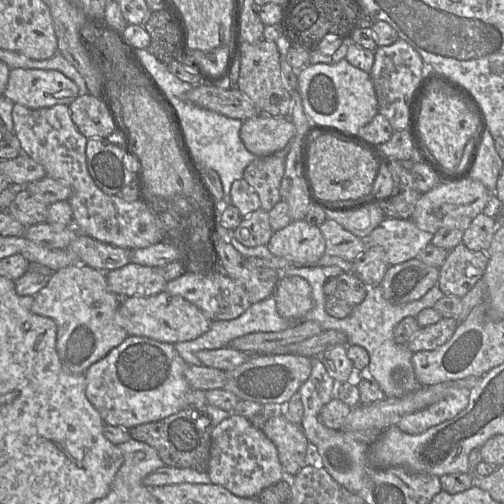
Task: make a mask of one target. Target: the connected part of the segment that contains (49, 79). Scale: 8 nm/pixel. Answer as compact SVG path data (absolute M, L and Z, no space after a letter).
M14 68L10 70L4 95L31 109L56 104L70 105L78 96L78 86L57 70Z

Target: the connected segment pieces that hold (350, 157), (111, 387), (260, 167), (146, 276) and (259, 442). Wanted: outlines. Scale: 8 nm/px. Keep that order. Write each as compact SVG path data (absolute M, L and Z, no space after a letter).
M320 134L309 146L308 172L318 198L334 204L345 204L363 199L371 193L378 168L369 150L330 134Z
M129 335L86 371L86 397L105 424L131 429L159 421L183 409L185 395L192 389L185 378L188 364L174 344Z
M258 157L243 172L243 179L257 192L260 208L269 212L281 200L280 182L285 171L285 158Z
M129 263L122 268L106 273L108 288L120 298L132 296L153 296L165 291L167 281L159 273L159 268Z
M231 414L213 429L208 474L212 484L221 485L241 498L256 498L263 489L286 477L274 443L263 431L255 428L249 419L237 414Z

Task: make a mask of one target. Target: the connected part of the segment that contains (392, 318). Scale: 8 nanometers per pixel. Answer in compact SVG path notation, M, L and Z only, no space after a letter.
M303 266L303 267L288 267L286 269L284 269L282 272L281 272L281 275L285 275L285 276L300 276L304 279L306 279L308 281L308 283L310 284L311 286L311 291L312 291L312 299L313 299L313 307L312 309L305 315L304 317L304 321L300 322L300 323L303 323L303 322L306 322L306 321L315 321L317 322L323 329L323 331L326 331L326 330L337 330L337 331L340 331L342 333L344 333L346 336L347 336L347 339L348 339L348 344L349 345L358 345L358 346L361 346L363 347L364 349L366 349L366 351L368 352L369 354L369 364L367 366L367 370L366 370L366 373L369 374L371 377L373 377L377 383L379 384L380 388L382 389L382 391L384 392L386 398L390 398L390 397L402 397L402 396L405 396L417 389L419 389L421 387L421 385L419 384L419 382L417 381L416 377L415 377L415 374L414 374L414 370L413 370L413 365L412 365L412 356L413 356L413 353L407 348L407 346L405 344L398 344L397 342L395 342L394 340L394 328L397 326L397 324L403 320L405 317L415 317L419 314L419 312L423 309L426 309L426 308L433 308L433 306L435 305L435 303L440 300L444 294L442 293L442 291L439 289L439 287L437 285L433 286L429 291L427 291L427 293L425 293L420 299L418 300L415 300L415 301L412 301L412 302L408 302L408 303L405 303L405 304L399 304L399 305L396 305L396 304L392 304L390 303L385 297L384 297L384 294L382 292L382 289L380 286L377 286L377 287L368 287L368 290L367 290L367 295L365 297L365 299L358 305L354 306L353 307L353 310L351 312L350 315L348 315L346 318L343 318L343 319L338 319L338 318L335 318L335 317L332 317L330 316L329 314L327 314L327 312L325 311L325 298L326 298L326 295L324 293L324 290L323 290L323 286L324 286L324 283L325 281L330 278L330 277L338 277L341 273L343 272L343 270L338 267L338 266Z

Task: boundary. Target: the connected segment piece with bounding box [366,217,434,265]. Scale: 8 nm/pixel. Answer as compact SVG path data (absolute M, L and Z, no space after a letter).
M387 218L370 233L368 245L381 246L390 265L415 258L434 234L419 229L411 219Z

